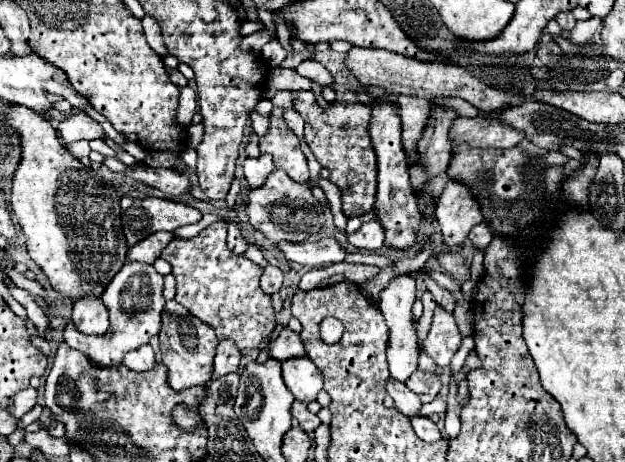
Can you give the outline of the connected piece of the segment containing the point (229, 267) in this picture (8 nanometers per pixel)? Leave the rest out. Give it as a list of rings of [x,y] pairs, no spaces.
[[[217,221],[191,239],[173,239],[161,253],[173,265],[177,279],[175,301],[187,307],[197,319],[215,329],[217,339],[231,339],[241,351],[261,347],[273,327],[275,311],[271,297],[259,289],[263,269],[245,255],[235,255],[227,247],[227,223]]]

